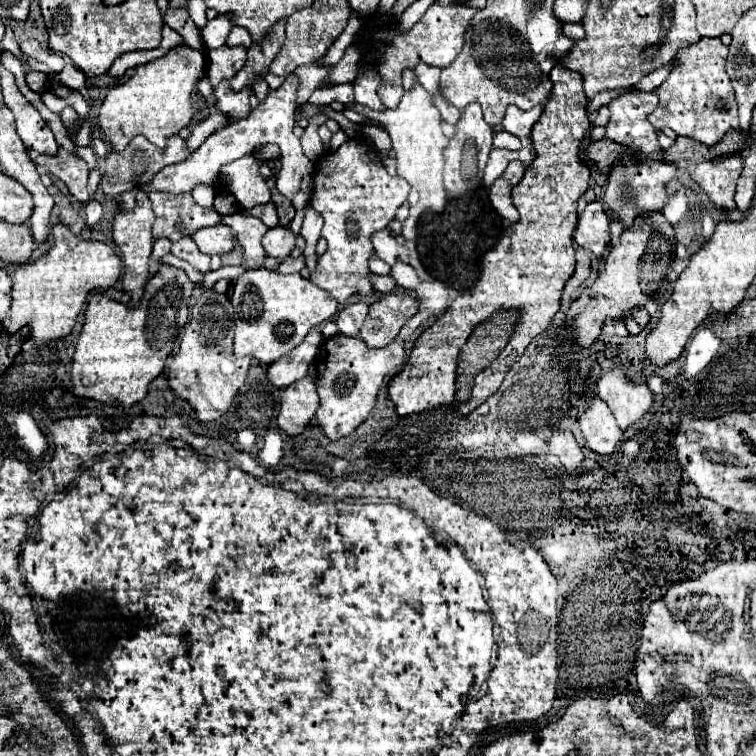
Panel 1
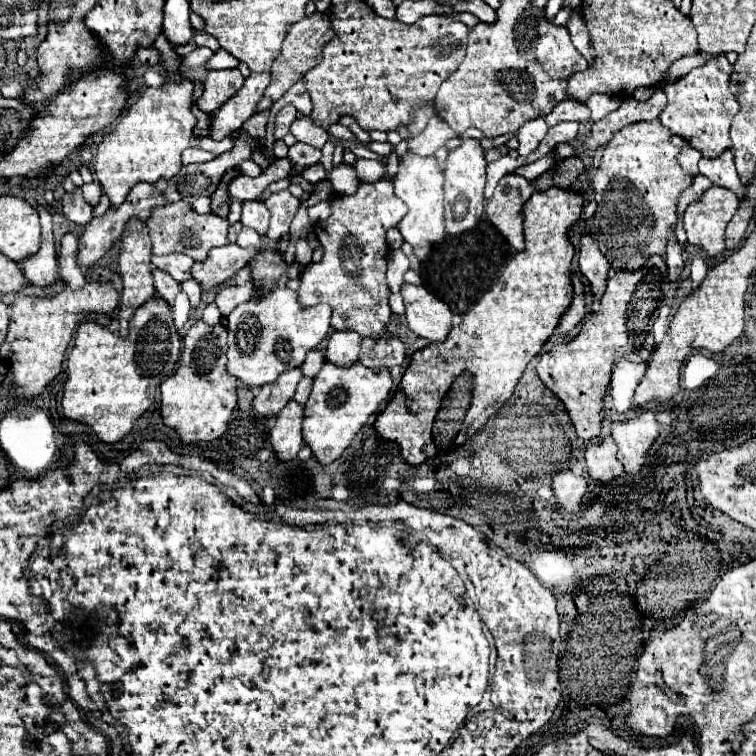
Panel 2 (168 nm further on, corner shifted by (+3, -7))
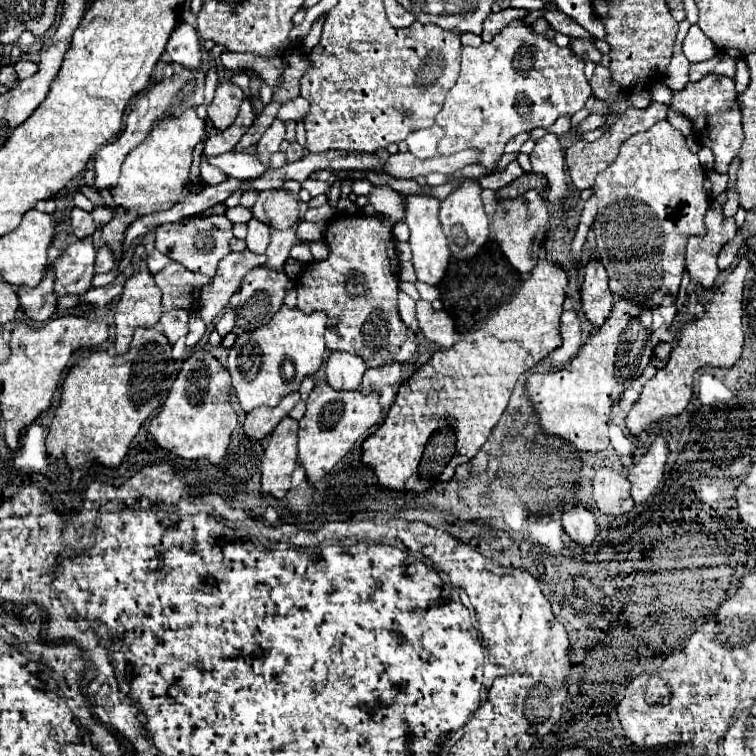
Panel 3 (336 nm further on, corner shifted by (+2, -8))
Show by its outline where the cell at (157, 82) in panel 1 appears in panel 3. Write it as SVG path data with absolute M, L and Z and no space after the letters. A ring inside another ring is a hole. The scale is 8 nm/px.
M189 108L179 118L165 118L159 124L155 124L149 138L125 158L119 184L111 190L113 200L117 204L115 218L103 228L101 234L103 242L115 254L115 264L119 264L123 258L123 238L131 222L135 222L139 216L167 210L175 202L181 202L185 198L185 186L189 182L189 170L193 162L193 148L197 146L203 134L203 120L197 118L193 108Z

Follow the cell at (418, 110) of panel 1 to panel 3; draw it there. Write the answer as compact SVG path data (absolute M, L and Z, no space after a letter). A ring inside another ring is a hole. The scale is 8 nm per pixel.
M407 196L409 206L407 206L407 214L405 214L405 224L411 230L411 238L409 238L409 246L413 252L413 268L417 274L419 282L427 282L431 286L437 286L441 282L441 278L447 272L449 266L449 246L447 246L447 238L443 234L441 222L437 218L439 214L439 200L431 198L431 196Z

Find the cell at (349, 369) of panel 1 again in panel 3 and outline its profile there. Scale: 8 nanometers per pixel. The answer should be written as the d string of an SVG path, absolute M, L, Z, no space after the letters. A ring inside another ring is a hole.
M321 382L313 388L307 400L307 412L299 420L299 464L305 470L305 476L311 484L319 482L333 466L353 448L359 438L365 438L367 432L379 424L381 406L379 394L363 396L359 390L337 392L327 382Z

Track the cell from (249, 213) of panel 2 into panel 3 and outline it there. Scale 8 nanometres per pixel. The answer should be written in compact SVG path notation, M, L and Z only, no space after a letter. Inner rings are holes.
M251 218L249 220L249 234L247 234L247 248L253 252L253 254L265 254L267 246L269 246L269 226Z

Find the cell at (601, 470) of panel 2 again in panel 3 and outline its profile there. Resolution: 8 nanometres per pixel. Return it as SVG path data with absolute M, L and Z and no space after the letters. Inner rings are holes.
M597 468L593 478L593 500L597 502L599 512L609 516L623 516L635 506L631 482L611 468Z

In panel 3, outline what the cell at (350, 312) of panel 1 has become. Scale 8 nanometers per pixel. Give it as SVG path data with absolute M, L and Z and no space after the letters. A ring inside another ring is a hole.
M333 352L325 364L327 384L335 390L357 390L365 372L365 362L359 356Z

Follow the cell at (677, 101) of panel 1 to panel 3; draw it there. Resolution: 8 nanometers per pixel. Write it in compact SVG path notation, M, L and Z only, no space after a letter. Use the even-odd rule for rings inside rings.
M709 74L699 82L691 82L685 90L673 92L673 108L677 112L683 112L693 122L693 132L697 140L703 146L711 148L715 154L715 172L725 174L743 142L743 126L735 94L735 80Z

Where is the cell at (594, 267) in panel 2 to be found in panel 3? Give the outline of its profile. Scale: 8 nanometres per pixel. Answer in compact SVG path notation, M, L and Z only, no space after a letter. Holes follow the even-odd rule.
M589 260L581 286L581 308L593 326L601 326L613 308L613 294L607 284L607 272L601 262Z

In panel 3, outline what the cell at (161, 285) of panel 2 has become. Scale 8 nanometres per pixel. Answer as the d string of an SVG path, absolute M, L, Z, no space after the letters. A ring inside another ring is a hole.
M173 310L173 312L163 312L161 320L159 320L159 332L167 336L169 344L173 346L179 338L187 336L189 332L189 326L187 326L187 320L189 320L189 314L183 312L183 310Z

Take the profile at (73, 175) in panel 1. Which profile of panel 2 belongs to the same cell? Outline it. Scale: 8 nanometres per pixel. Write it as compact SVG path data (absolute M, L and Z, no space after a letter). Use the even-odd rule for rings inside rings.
M76 187L72 193L64 193L62 213L66 215L68 221L74 221L78 225L86 225L92 219L92 205L86 203L80 187Z

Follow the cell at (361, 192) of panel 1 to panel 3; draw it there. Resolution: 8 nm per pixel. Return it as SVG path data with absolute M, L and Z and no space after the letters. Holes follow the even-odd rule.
M375 186L369 194L371 206L387 216L387 220L371 218L371 216L349 216L349 218L337 218L327 224L325 240L329 244L329 258L325 262L311 262L305 266L303 274L297 280L297 306L303 314L311 312L325 312L329 318L329 326L325 332L325 344L333 352L349 352L355 356L361 356L367 368L379 368L391 362L407 364L411 362L413 354L419 348L419 340L415 332L403 324L398 312L399 292L399 258L395 252L395 240L391 234L393 224L401 222L405 218L405 208L401 206L401 196L391 190L389 186Z

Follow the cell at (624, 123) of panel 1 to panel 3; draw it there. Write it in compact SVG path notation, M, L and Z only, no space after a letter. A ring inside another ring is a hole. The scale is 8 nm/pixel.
M667 120L657 122L651 130L633 134L627 142L621 144L615 162L597 174L593 194L599 198L599 212L593 230L613 294L637 300L641 306L647 306L651 310L661 306L661 296L671 294L677 298L685 272L687 240L689 236L703 236L707 230L703 216L711 206L711 196L703 188L705 176L707 172L701 168L697 154L687 148L685 136Z

